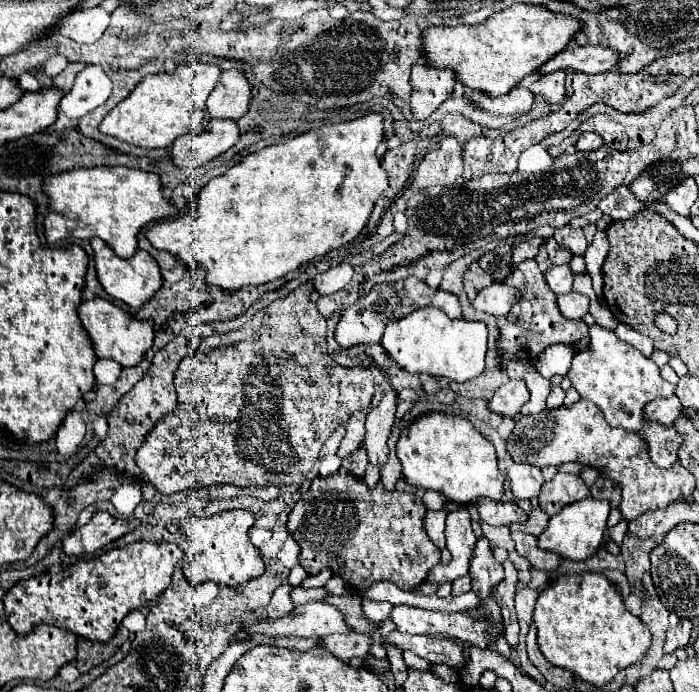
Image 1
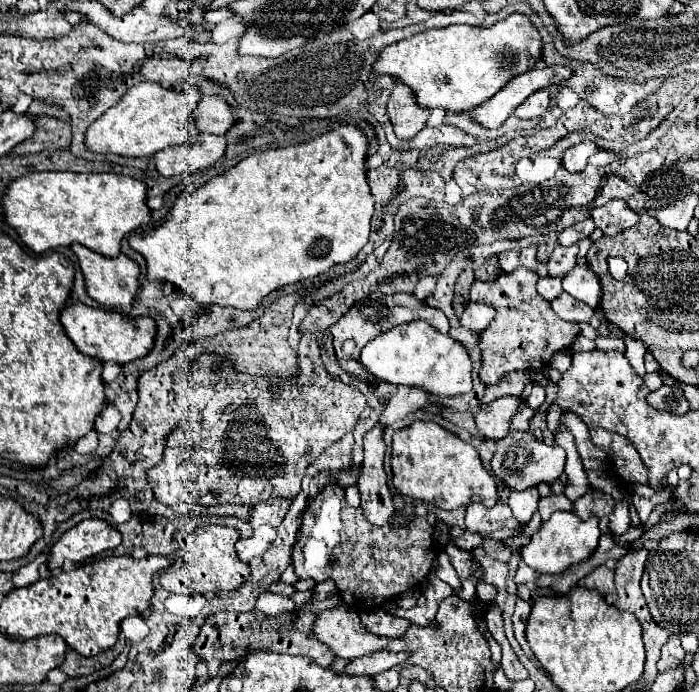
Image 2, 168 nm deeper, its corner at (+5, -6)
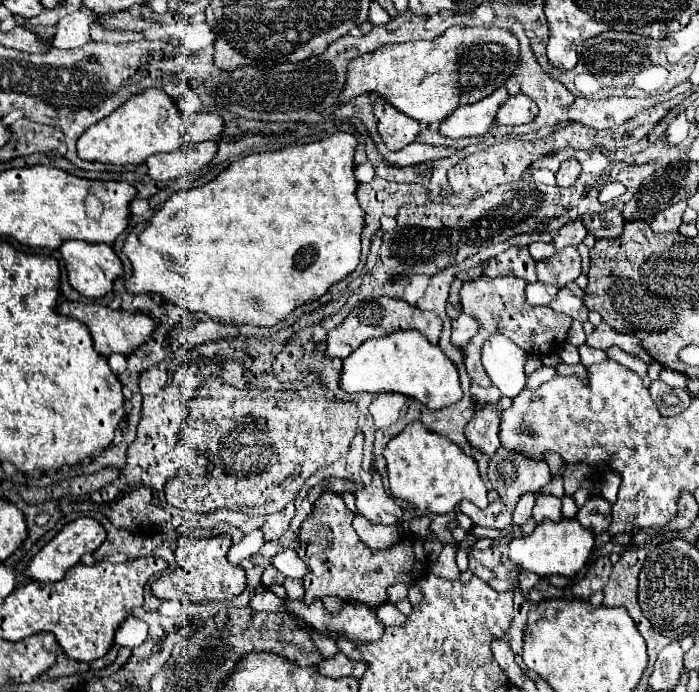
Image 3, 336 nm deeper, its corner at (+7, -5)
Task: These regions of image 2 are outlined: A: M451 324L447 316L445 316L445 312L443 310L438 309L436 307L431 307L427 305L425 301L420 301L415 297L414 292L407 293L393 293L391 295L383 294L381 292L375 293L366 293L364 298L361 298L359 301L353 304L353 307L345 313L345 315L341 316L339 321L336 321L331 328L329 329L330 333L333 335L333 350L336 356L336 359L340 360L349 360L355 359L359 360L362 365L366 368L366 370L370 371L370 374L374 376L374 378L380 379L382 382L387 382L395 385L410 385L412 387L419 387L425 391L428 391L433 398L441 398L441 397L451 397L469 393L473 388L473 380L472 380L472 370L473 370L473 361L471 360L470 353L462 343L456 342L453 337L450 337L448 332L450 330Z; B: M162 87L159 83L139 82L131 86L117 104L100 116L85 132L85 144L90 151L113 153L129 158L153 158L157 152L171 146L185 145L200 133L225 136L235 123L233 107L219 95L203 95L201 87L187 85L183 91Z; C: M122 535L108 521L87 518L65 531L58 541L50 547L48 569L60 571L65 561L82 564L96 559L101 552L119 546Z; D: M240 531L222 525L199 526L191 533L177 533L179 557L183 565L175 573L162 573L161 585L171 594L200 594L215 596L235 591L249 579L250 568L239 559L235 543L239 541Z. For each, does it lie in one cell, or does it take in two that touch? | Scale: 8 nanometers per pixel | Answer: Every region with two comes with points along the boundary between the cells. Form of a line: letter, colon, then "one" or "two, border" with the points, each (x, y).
A: two, border (447, 334), (425, 320), (414, 319), (397, 324), (381, 332), (360, 351), (358, 359)
B: two, border (203, 95), (192, 112), (193, 123), (200, 132)
C: one
D: one

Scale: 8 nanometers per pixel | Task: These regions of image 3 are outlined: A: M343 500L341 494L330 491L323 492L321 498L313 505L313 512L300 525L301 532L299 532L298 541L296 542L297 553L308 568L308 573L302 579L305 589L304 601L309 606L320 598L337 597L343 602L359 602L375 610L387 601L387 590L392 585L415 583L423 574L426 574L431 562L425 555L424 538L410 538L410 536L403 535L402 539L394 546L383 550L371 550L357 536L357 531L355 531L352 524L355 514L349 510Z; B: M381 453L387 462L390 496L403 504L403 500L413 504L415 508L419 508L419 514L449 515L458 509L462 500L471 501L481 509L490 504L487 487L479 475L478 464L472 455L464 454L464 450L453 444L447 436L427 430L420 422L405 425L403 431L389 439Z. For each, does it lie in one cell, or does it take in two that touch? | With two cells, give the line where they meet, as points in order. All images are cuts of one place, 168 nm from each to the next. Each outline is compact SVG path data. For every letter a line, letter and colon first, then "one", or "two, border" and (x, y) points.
A: one
B: one

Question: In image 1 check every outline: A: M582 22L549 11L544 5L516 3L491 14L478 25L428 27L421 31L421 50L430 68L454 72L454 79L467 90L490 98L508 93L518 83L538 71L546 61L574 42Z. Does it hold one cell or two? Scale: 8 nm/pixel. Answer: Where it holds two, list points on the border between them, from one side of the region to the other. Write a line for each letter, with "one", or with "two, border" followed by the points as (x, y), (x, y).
A: one

